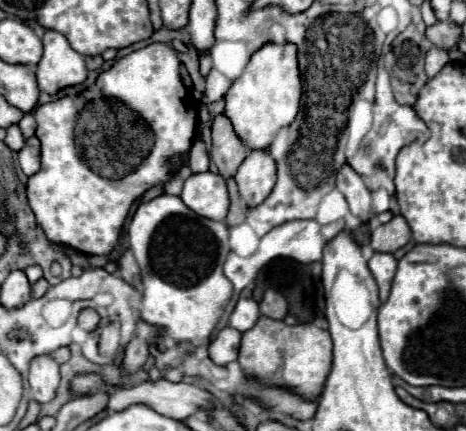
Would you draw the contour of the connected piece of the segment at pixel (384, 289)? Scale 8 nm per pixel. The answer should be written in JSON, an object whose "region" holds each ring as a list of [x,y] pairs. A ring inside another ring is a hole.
{"region":[[[375,252],[373,258],[369,260],[369,270],[379,284],[381,302],[385,302],[385,296],[389,296],[389,284],[393,282],[393,276],[397,272],[397,260],[393,258],[393,254]]]}

